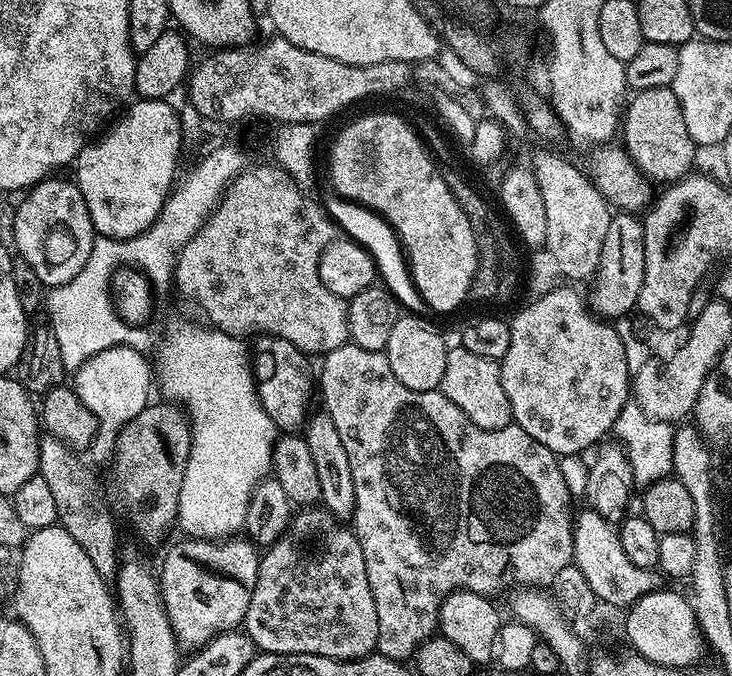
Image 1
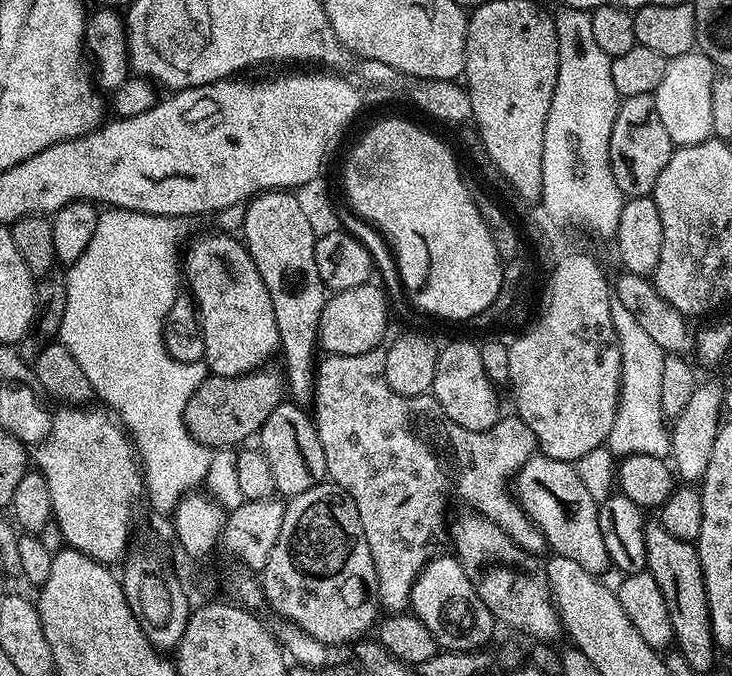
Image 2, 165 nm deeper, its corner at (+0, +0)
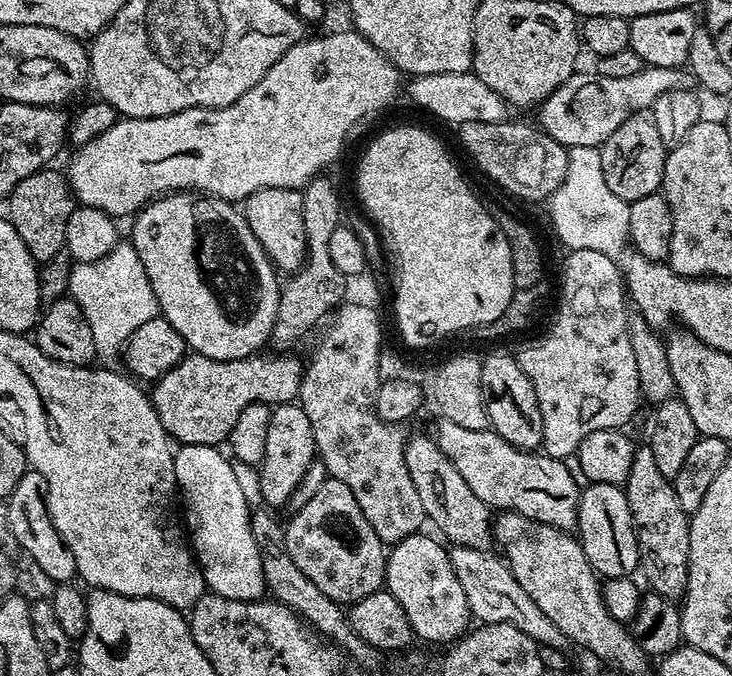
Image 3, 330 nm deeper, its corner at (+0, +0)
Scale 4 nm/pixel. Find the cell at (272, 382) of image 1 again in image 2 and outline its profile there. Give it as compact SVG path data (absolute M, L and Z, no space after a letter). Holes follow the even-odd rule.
M204 232L197 240L187 241L188 249L182 252L182 276L186 281L190 299L196 305L200 337L204 340L204 363L213 376L245 376L257 368L265 367L280 347L278 322L274 322L274 306L262 282L262 274L254 266L247 248L239 239L224 232Z

